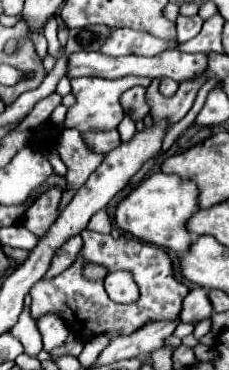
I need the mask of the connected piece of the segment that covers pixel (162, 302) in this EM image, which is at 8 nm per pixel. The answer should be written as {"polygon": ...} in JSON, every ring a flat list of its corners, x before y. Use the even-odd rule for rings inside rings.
{"polygon":[[84,230,82,238,84,238,82,252,68,270,64,270,60,276,52,280,40,280,38,284,34,284,30,292,32,318,40,318,42,314,52,312,60,316,70,326,70,330,74,330,76,336,88,338,88,340,100,334,112,334,112,332,120,332,122,336,126,336,150,320,178,318,182,310,182,300,188,294,188,286,174,276,172,260,166,250,158,246,150,246,138,238,128,238,128,236,112,238,110,234,98,234,92,230],[84,260,102,264,110,272,114,270,132,272,140,288,140,298,134,304,114,304,108,298,102,282,92,282,82,276]]}

